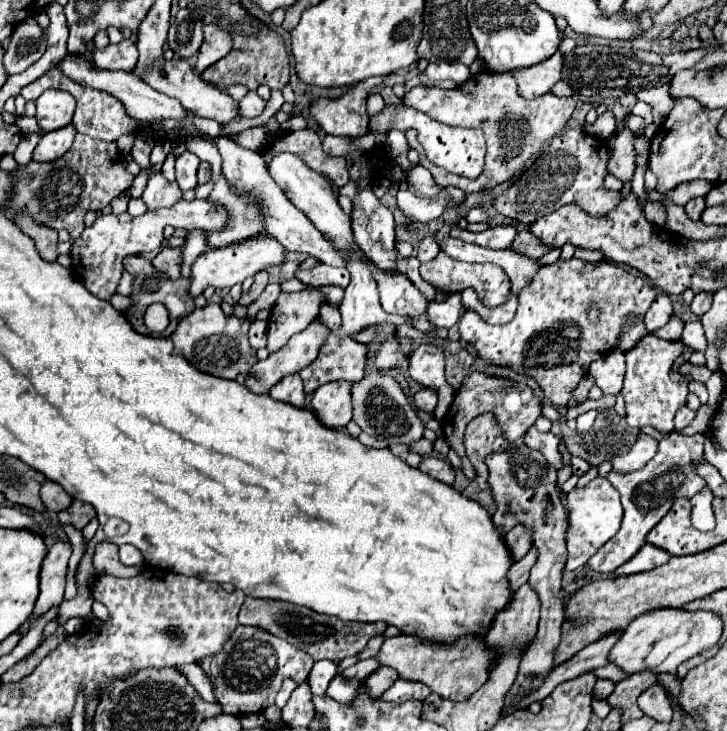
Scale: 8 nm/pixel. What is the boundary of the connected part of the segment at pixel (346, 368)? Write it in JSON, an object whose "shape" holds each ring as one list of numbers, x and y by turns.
{"shape":[[330,335,326,343,320,349,320,355,304,367,304,391,312,393,320,385,348,379,350,383,356,383,364,377,364,363,366,359,366,345,354,341,354,339,338,339,336,335]]}

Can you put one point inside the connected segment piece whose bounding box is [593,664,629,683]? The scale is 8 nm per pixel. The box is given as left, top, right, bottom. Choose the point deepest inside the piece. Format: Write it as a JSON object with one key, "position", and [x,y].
{"position":[610,671]}

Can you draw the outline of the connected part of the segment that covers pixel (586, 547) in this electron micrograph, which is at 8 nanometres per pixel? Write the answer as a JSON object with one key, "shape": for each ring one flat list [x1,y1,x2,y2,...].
{"shape":[[596,477,586,487,570,491,568,505,570,505,570,529,568,529,568,537,566,537,566,545,568,545,566,571,574,571,574,569,586,565,586,561,620,529,622,503,620,503,620,495,612,487,612,483,606,477]]}

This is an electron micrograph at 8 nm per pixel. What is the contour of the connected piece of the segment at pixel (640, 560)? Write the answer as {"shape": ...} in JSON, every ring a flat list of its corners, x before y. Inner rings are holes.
{"shape":[[646,543,642,547,642,551,638,551,638,555,634,555,634,559,630,559,630,563,626,563,624,567,618,567,618,571,614,575,632,575,632,573,650,571,668,561,670,561,670,553]]}

